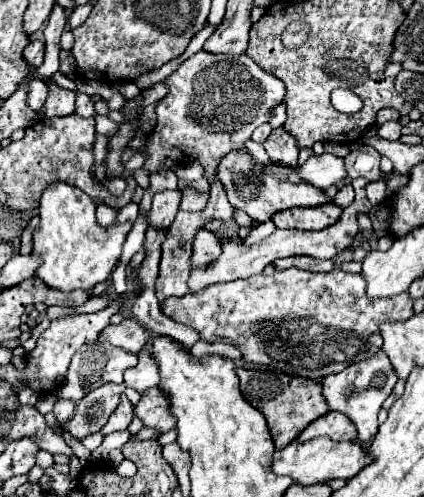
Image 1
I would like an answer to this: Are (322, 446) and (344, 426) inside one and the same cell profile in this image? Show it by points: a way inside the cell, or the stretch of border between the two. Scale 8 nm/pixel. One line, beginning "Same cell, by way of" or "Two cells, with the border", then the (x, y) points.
Two cells, with the border (297, 440), (301, 443), (304, 443), (305, 441), (310, 441), (311, 439), (316, 439), (317, 437), (322, 436), (330, 437), (333, 441), (358, 440)

